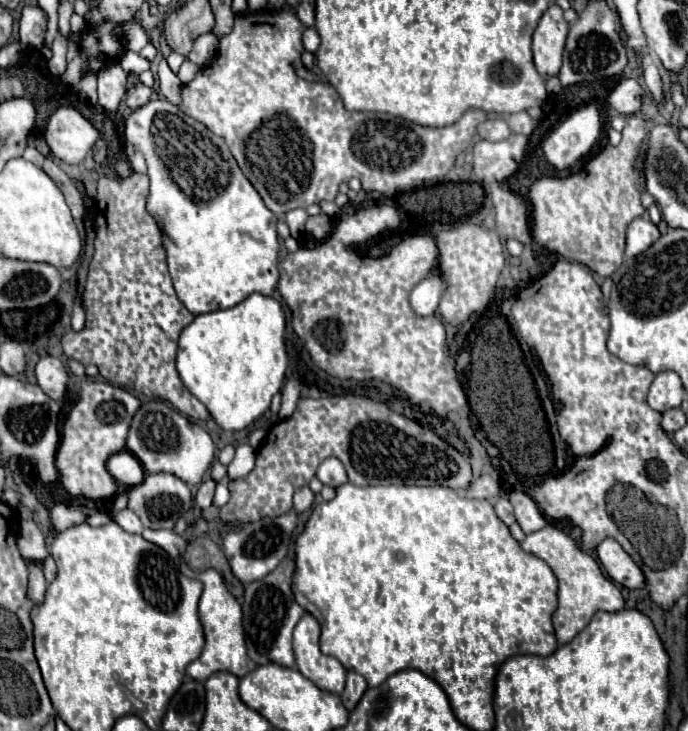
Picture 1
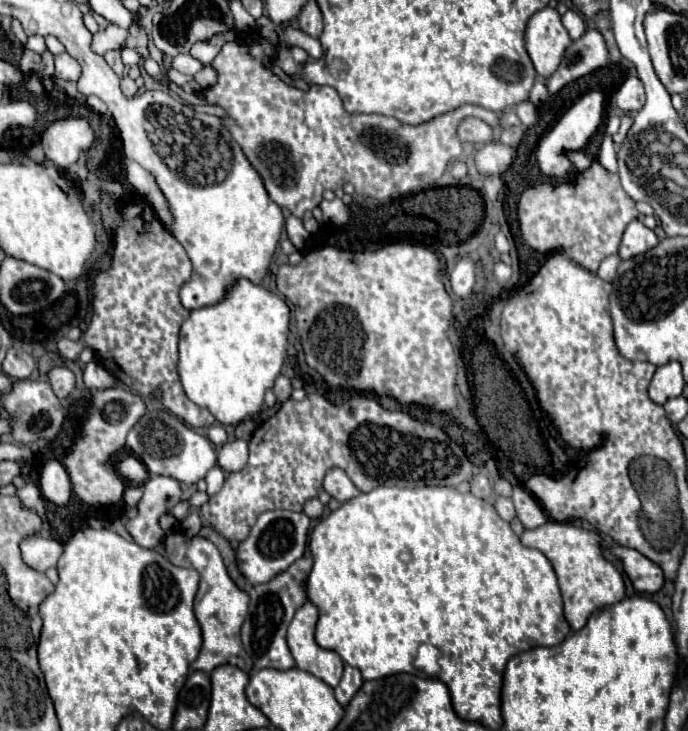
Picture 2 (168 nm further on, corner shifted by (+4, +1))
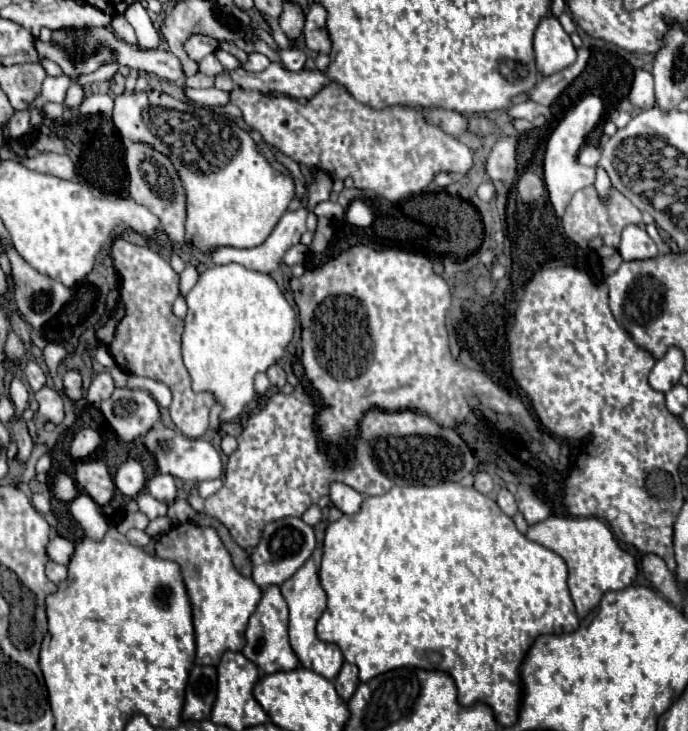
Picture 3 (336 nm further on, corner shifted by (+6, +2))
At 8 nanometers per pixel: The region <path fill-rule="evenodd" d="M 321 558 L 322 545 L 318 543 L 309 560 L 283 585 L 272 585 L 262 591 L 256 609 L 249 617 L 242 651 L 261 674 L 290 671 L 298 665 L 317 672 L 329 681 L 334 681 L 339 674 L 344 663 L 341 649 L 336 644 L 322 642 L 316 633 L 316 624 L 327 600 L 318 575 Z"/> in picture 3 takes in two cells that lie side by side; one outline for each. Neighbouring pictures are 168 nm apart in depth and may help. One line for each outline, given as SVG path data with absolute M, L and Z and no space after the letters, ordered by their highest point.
M318 543L309 560L280 586L280 590L289 608L289 643L299 659L300 665L317 672L317 674L324 676L329 681L334 681L334 678L340 672L340 668L343 666L343 654L336 644L322 642L316 633L316 624L325 610L327 600L318 575L321 558L322 545Z
M275 585L266 587L262 591L255 611L249 617L248 626L244 632L245 644L242 651L243 656L253 662L261 674L290 671L300 665L289 643L289 618L288 604L281 594L280 587Z

